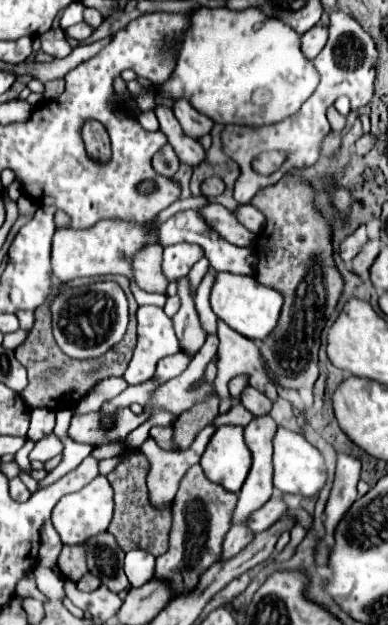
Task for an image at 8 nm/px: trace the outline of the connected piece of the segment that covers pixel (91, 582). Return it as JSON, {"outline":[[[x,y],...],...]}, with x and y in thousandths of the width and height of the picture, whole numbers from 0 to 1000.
{"outline":[[[222,917],[206,930],[201,930],[201,942],[206,946],[242,946],[242,942],[253,942],[258,939],[258,930],[253,930],[253,923],[242,923],[237,917]]]}

